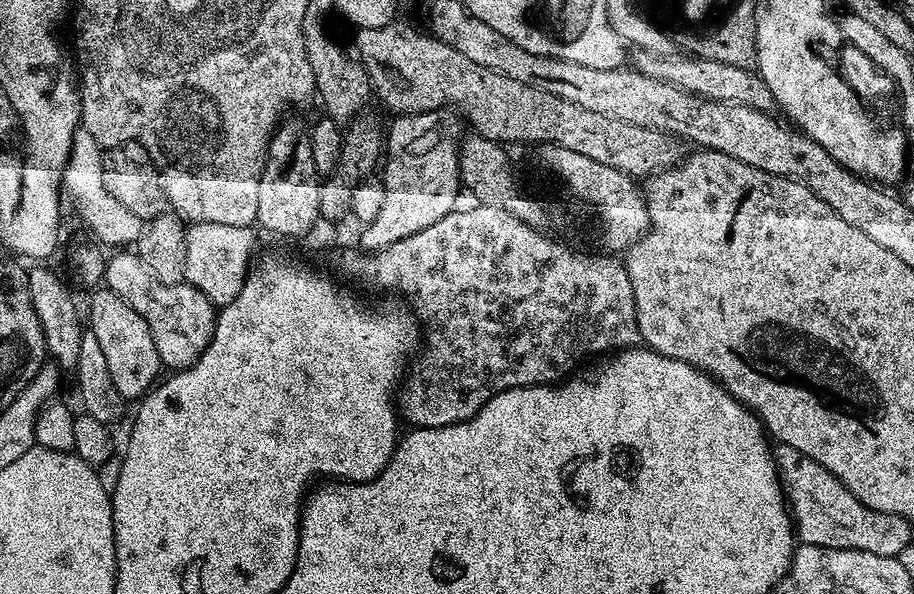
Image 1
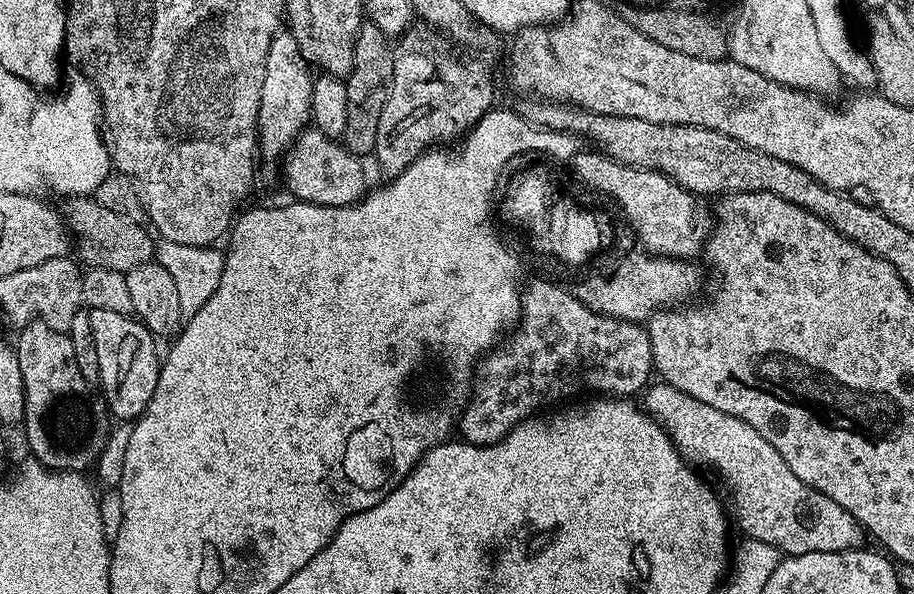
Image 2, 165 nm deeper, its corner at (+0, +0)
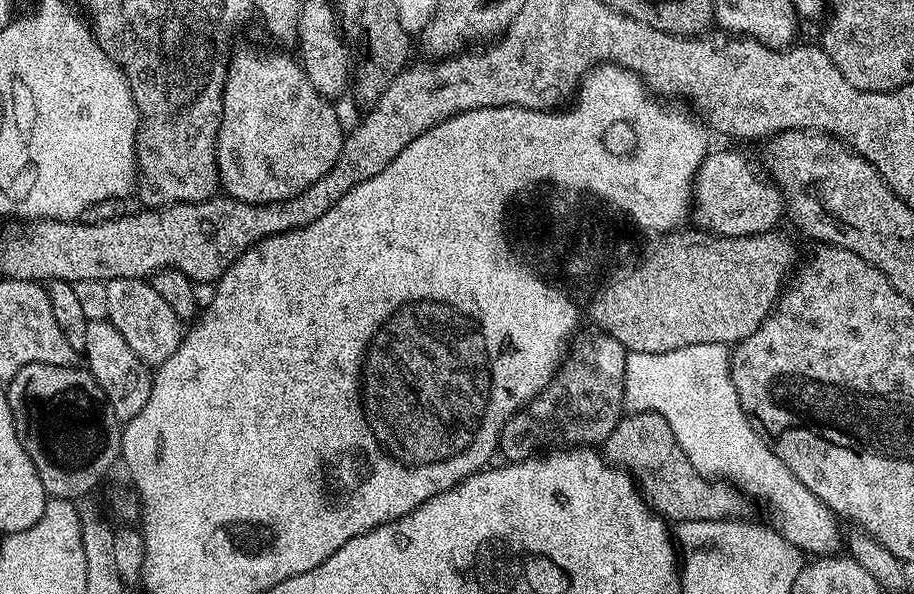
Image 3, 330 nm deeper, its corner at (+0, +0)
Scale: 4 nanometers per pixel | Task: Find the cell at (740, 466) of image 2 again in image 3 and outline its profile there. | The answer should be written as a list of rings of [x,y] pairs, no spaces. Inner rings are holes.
[[[628,412],[621,415],[614,430],[610,430],[610,434],[602,441],[602,455],[609,464],[623,468],[635,480],[648,507],[656,515],[664,517],[665,521],[723,520],[739,517],[743,513],[740,511],[743,510],[746,500],[740,489],[725,481],[698,475],[678,446],[666,418],[656,412]]]

